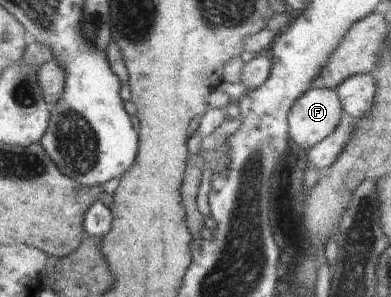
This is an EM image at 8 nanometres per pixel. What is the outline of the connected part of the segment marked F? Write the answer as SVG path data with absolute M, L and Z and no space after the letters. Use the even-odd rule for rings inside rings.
M312 87L297 98L288 113L289 136L307 151L331 135L343 119L337 92Z

